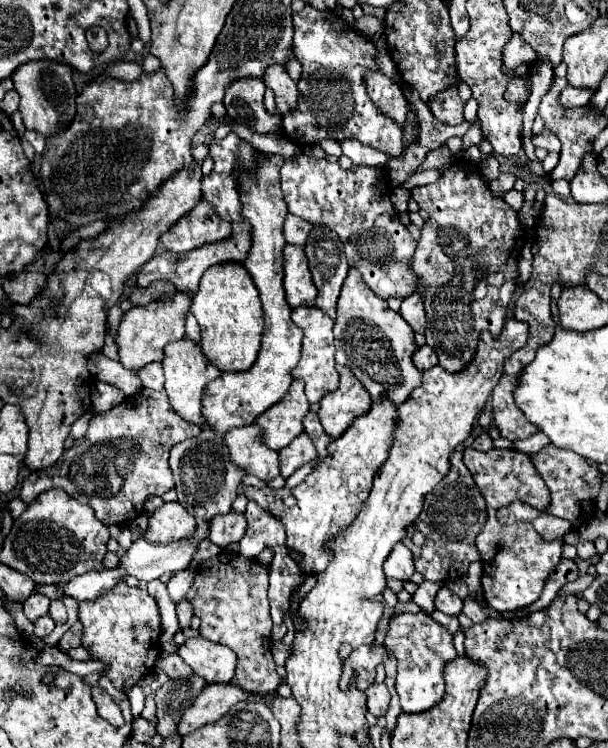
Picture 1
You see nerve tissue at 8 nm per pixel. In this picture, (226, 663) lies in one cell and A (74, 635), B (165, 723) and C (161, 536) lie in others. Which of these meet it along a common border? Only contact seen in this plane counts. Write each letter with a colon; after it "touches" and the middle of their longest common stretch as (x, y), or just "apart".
A: apart
B: touches (201, 677)
C: apart

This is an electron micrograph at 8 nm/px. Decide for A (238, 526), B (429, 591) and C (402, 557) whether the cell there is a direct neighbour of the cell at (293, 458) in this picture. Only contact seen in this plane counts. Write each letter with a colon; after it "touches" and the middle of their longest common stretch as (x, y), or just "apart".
A: apart
B: apart
C: apart

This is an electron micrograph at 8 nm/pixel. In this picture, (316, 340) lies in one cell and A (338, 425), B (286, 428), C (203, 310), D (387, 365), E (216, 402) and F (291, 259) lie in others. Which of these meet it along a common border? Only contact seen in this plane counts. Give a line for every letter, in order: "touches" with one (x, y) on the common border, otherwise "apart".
A: touches (336, 388)
B: touches (303, 389)
C: apart
D: touches (333, 343)
E: touches (301, 342)
F: touches (303, 305)

